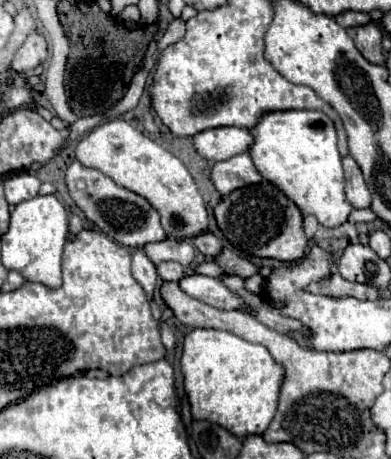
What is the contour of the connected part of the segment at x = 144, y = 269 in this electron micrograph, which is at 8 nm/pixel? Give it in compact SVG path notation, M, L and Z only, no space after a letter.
M138 249L134 255L132 255L132 275L134 279L142 285L148 301L154 299L154 291L156 291L156 269L154 269L154 263L144 255L142 249Z

